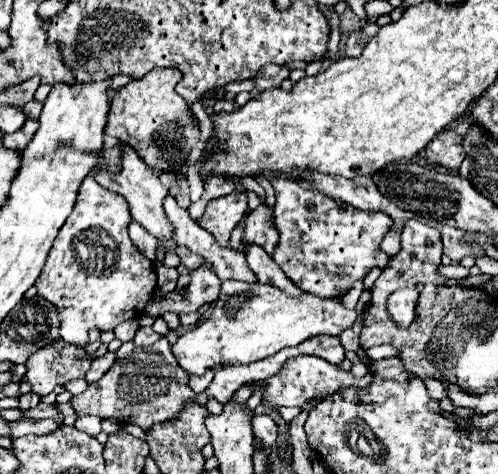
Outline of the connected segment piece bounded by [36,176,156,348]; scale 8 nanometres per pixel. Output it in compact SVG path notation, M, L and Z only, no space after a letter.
M92 176L82 182L78 202L60 228L36 284L38 296L58 308L60 338L64 342L86 348L90 328L114 330L126 320L140 318L152 300L156 270L130 240L130 220L132 216L122 196L102 188Z

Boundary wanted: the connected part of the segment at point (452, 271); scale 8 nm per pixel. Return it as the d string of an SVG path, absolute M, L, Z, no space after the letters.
M452 264L452 266L444 266L442 274L446 278L466 278L468 276L468 268L464 268L460 264Z

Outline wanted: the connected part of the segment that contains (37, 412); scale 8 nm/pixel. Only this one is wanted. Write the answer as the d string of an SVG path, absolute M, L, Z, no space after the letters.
M40 402L36 408L24 410L22 414L22 418L48 418L48 416L58 416L58 412L52 404L44 404L44 402Z

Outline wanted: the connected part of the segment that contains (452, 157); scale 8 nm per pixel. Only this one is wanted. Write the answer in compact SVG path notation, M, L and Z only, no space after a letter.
M454 130L440 132L428 146L426 146L426 158L438 166L444 166L448 170L458 170L462 160L466 158L466 152L462 148L462 136Z

